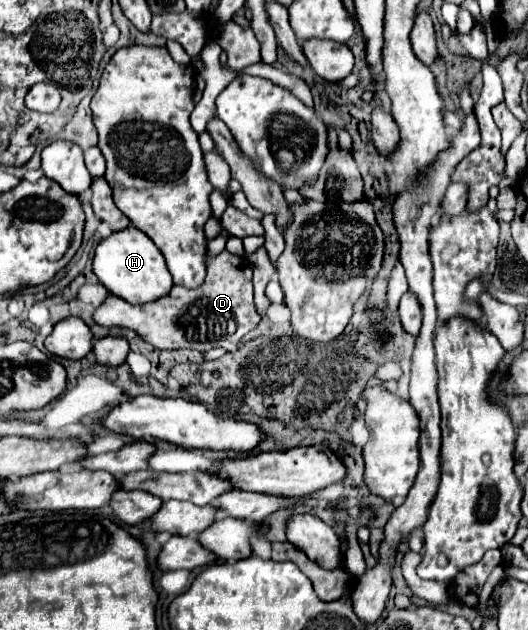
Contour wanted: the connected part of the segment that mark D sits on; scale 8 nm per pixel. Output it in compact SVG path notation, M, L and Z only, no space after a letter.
M222 250L218 256L210 258L206 256L206 280L200 288L196 290L188 290L188 288L180 288L180 286L172 286L172 290L154 302L148 304L138 304L132 306L128 302L122 302L122 298L114 298L108 296L96 310L94 310L94 322L104 326L104 328L130 328L134 330L142 340L146 340L148 344L152 344L154 348L160 350L178 350L178 348L188 348L188 350L212 350L212 348L226 348L228 352L234 352L238 348L238 342L242 340L244 334L248 334L252 328L258 326L260 316L256 312L254 306L254 290L252 290L252 266L246 258L234 256L228 250Z

